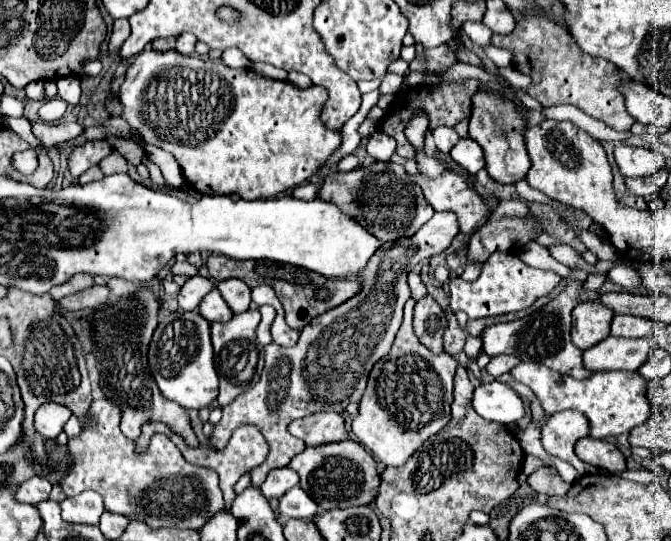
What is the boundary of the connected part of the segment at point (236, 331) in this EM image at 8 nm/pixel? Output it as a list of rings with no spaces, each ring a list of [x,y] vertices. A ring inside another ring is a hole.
[[[249,309],[245,313],[233,315],[227,323],[211,323],[211,339],[215,349],[215,369],[219,373],[219,395],[217,401],[221,407],[231,403],[237,393],[245,391],[245,387],[253,385],[263,371],[263,345],[255,337],[255,329],[259,325],[261,313],[257,309]],[[249,357],[257,357],[257,365],[247,369]],[[249,373],[249,375],[247,375]]]

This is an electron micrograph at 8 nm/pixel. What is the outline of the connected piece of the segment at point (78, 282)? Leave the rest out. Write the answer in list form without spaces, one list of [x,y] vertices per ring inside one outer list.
[[[79,273],[79,275],[73,275],[69,281],[65,281],[65,283],[57,285],[57,287],[53,287],[49,293],[51,293],[53,299],[61,299],[61,297],[65,297],[65,295],[83,291],[83,289],[87,289],[87,287],[91,287],[91,285],[93,285],[93,277]]]

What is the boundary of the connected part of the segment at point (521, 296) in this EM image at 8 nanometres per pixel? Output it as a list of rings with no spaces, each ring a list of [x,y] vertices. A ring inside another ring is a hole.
[[[505,251],[505,253],[493,253],[487,263],[481,269],[481,275],[477,281],[467,283],[459,277],[451,279],[451,309],[453,311],[465,311],[469,319],[481,319],[481,317],[495,317],[505,313],[515,313],[531,307],[539,297],[549,295],[557,285],[561,277],[553,271],[541,271],[531,269],[523,261],[519,261],[517,251]]]

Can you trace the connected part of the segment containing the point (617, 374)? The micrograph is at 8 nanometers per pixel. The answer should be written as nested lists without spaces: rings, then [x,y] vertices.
[[[521,361],[513,367],[513,377],[525,383],[535,397],[539,399],[547,415],[577,409],[589,419],[591,437],[605,439],[629,433],[631,427],[637,427],[649,419],[649,401],[647,401],[647,383],[637,371],[597,371],[587,379],[575,379],[563,373],[557,373],[537,361]]]

